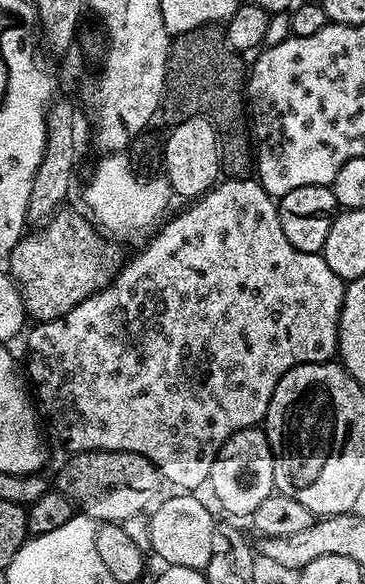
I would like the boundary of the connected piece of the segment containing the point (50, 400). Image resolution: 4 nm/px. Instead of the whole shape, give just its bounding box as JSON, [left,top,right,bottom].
[27,179,347,490]

